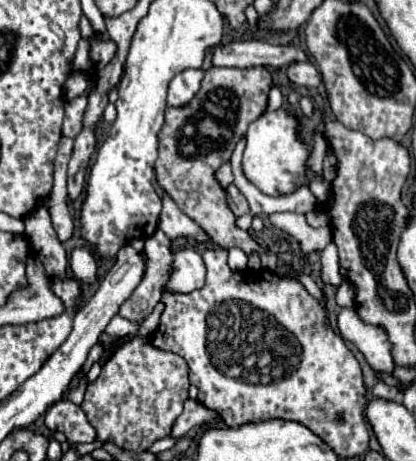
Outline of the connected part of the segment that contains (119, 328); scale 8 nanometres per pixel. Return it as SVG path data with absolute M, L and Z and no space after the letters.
M114 316L105 329L110 336L120 338L120 336L128 336L128 334L136 334L140 330L138 322L132 322L122 318L121 316Z

